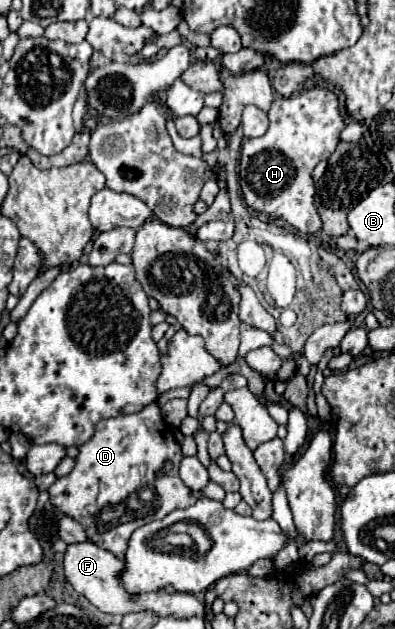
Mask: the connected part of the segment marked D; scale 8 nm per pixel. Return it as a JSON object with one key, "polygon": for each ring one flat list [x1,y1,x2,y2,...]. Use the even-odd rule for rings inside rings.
{"polygon":[[154,402,136,414,100,420,94,436,78,448,72,472,50,486,50,502,80,522,90,542,124,560,132,530,196,502,192,490,178,476,180,460,182,450,174,430,164,422,160,406],[166,462,172,462,172,468,158,476]]}

